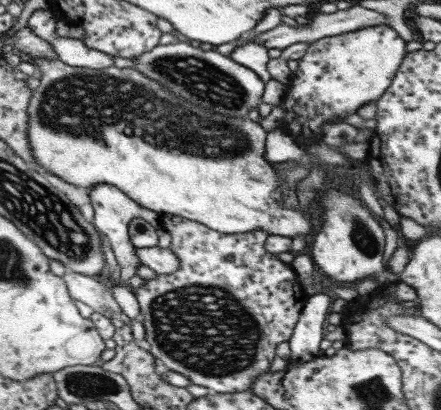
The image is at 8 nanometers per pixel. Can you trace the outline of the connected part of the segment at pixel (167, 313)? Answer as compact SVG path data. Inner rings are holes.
M166 213L160 215L161 228L171 234L172 240L169 249L178 257L179 267L173 273L167 275L157 274L154 279L144 280L140 288L131 288L140 305L142 313L139 319L145 326L145 339L150 344L149 351L155 356L156 361L164 364L166 368L183 374L192 384L204 386L204 388L209 388L215 393L236 393L250 390L251 384L262 373L268 372L272 360L276 358L275 350L278 344L288 341L292 336L302 308L304 308L310 296L304 290L293 267L280 260L277 254L272 254L265 249L266 239L270 235L268 231L256 229L238 234L224 234L187 218Z

